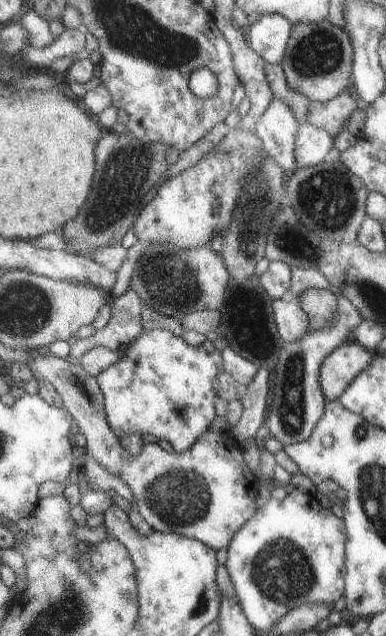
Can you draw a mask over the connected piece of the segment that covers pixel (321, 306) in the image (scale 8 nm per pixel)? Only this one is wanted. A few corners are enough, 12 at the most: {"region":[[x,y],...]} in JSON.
{"region":[[306,288],[298,305],[309,330],[322,329],[336,313],[336,297]]}

